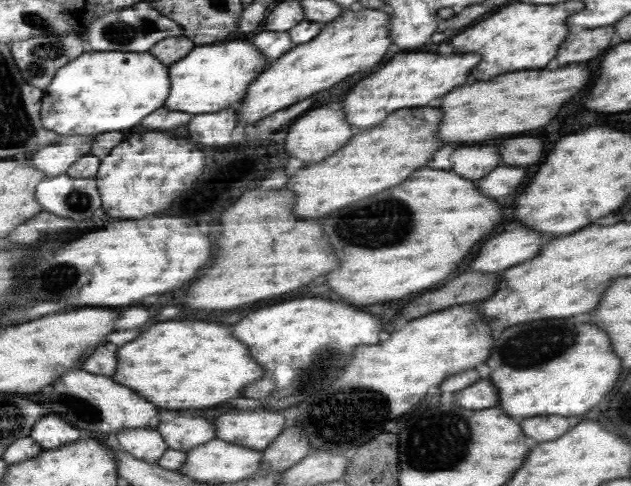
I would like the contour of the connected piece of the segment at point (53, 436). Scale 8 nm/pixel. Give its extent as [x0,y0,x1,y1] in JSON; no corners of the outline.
[29,413,84,450]

